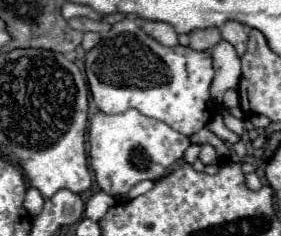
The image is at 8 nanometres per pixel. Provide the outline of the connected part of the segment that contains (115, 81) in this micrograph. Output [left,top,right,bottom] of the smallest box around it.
[86,18,218,136]

